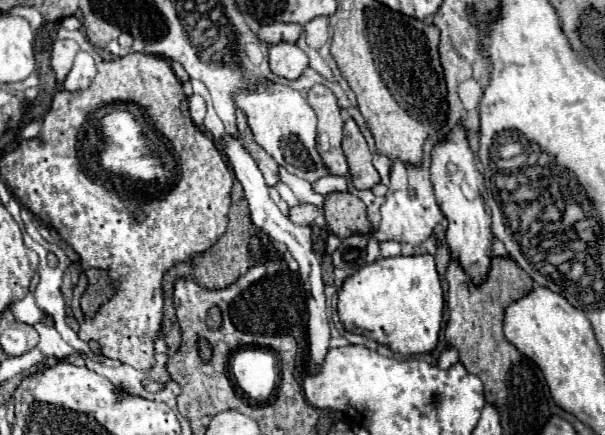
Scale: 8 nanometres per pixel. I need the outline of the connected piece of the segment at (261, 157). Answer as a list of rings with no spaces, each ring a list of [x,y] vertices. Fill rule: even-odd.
[[[236,110],[236,124],[238,124],[238,132],[240,132],[240,138],[242,138],[242,144],[244,144],[244,148],[250,152],[250,156],[256,160],[258,168],[262,170],[262,174],[264,174],[264,178],[266,178],[266,184],[268,184],[268,186],[274,186],[274,184],[280,180],[280,176],[278,176],[278,164],[272,160],[272,156],[268,156],[268,154],[254,142],[252,132],[250,132],[250,128],[248,128],[248,122],[246,122],[246,116],[244,116],[240,110]]]

